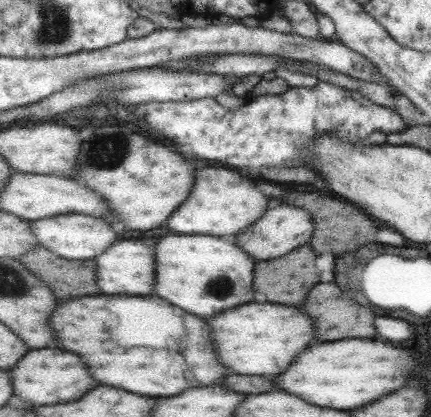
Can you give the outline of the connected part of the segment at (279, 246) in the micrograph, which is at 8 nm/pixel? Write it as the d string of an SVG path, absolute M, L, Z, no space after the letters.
M280 204L275 208L271 208L255 221L253 230L243 230L241 234L237 234L235 243L237 246L243 246L243 250L251 255L255 260L271 260L285 256L293 249L309 243L311 235L315 228L315 220L311 216L309 210L299 208L299 206L287 206L287 204Z

